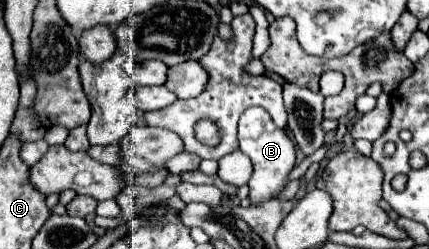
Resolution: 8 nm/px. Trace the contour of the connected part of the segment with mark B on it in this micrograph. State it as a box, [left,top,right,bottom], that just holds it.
[239,107,297,203]

